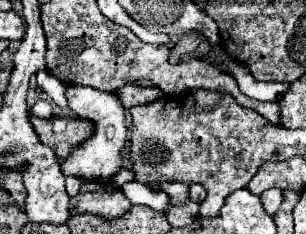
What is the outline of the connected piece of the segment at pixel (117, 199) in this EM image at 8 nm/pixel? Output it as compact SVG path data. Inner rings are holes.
M93 182L81 186L79 196L71 198L71 212L91 212L105 218L115 218L125 214L131 208L131 202L123 196L121 190L101 190Z

